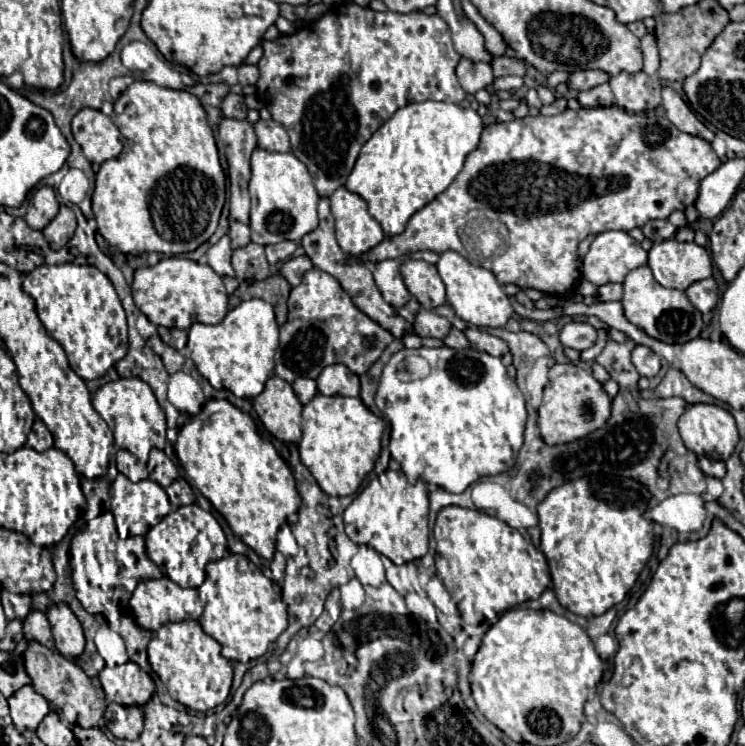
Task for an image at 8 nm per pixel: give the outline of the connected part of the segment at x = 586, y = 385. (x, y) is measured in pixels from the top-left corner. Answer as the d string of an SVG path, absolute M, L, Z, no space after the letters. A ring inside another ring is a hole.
M556 363L550 369L550 381L544 387L544 397L538 407L540 435L548 445L570 443L600 429L610 417L612 399L606 395L602 385L592 377L590 371L574 363Z

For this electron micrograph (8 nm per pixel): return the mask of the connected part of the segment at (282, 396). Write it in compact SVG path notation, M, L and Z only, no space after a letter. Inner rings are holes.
M278 375L266 381L264 391L254 399L254 409L264 427L284 443L298 443L302 437L302 403Z

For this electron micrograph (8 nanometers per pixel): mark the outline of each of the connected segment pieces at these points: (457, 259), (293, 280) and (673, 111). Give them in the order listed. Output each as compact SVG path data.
M456 251L442 253L436 267L446 285L448 303L452 305L456 315L462 317L466 323L476 325L476 327L504 327L506 321L514 315L512 303L510 303L508 295L504 293L502 285L496 281L492 271L472 265L466 257L462 257Z
M302 255L302 257L292 257L292 259L288 259L284 265L282 265L282 269L280 269L280 273L288 279L288 283L290 285L300 285L300 281L302 281L302 277L304 277L304 273L306 271L310 271L314 265L312 265L312 261L306 257L306 255Z
M668 87L662 89L662 105L666 109L666 117L680 131L690 133L690 135L696 135L696 137L702 137L706 141L712 141L714 139L714 133L696 119L696 115L688 109L688 105L682 101L682 97L674 89L668 89Z

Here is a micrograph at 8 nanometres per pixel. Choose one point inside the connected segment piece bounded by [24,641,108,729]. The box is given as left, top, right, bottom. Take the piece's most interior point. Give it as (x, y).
(56, 677)

